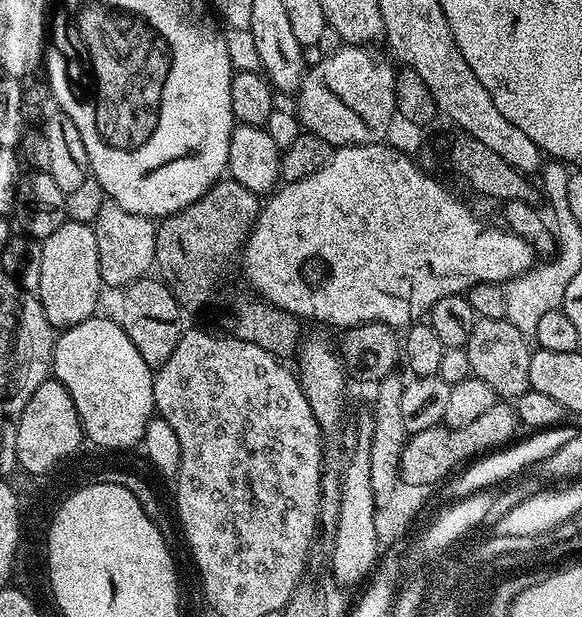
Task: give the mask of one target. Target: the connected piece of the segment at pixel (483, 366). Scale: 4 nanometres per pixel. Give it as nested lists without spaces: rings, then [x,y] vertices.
[[[506,318],[478,319],[477,325],[471,330],[471,338],[464,346],[469,371],[483,382],[487,382],[487,386],[491,386],[491,390],[495,390],[499,398],[509,402],[516,401],[517,397],[530,389],[529,375],[533,352],[529,344],[530,341],[524,334]]]

